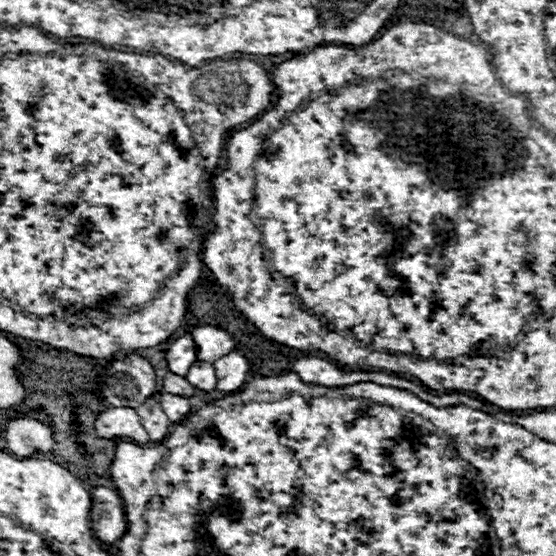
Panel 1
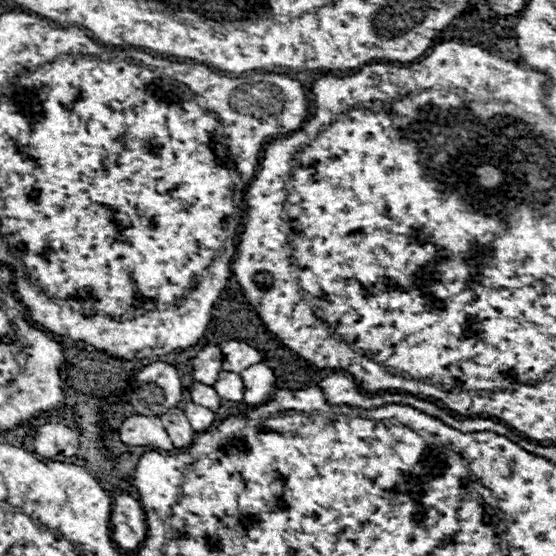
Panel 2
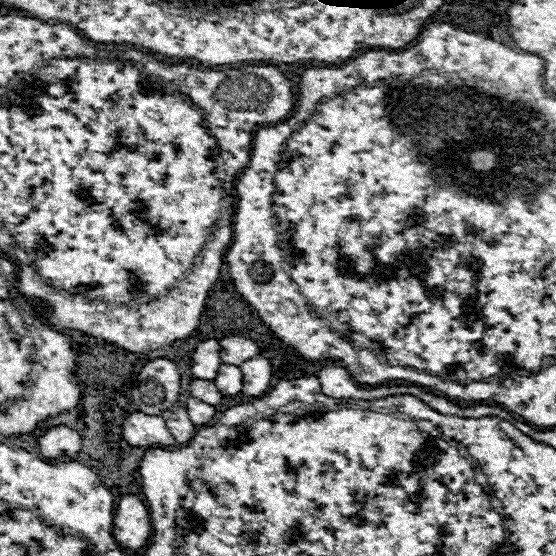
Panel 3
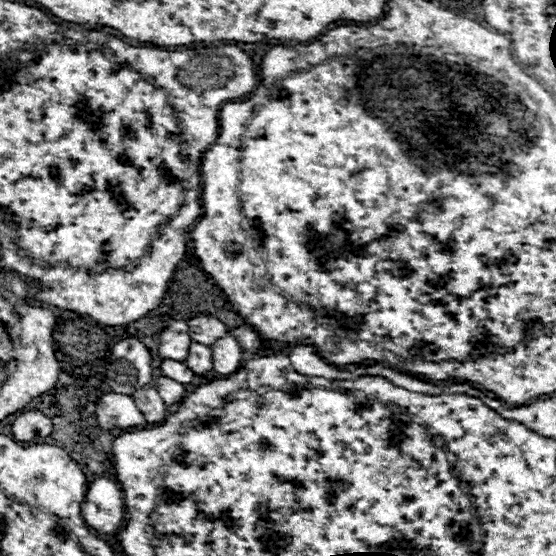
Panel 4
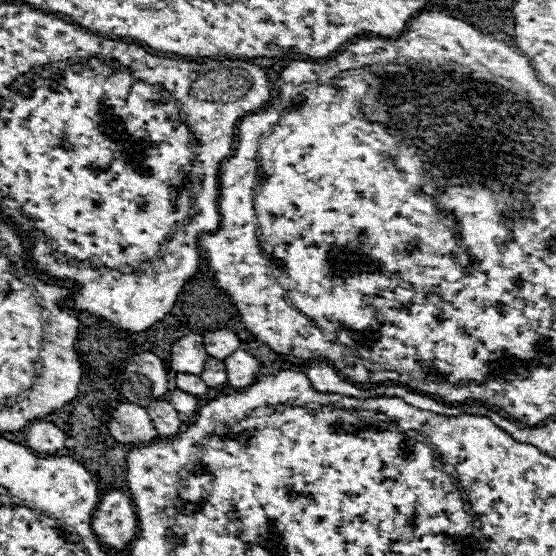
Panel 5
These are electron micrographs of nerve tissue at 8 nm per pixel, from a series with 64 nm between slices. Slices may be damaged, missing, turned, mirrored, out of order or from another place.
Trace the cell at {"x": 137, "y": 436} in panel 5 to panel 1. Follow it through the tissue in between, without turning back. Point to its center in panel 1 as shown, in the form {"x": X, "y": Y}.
{"x": 117, "y": 423}

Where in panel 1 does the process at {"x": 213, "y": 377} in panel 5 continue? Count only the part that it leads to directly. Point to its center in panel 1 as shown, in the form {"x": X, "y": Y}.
{"x": 203, "y": 375}

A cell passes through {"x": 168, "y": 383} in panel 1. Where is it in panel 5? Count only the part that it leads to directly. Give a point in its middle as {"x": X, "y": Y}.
{"x": 194, "y": 386}

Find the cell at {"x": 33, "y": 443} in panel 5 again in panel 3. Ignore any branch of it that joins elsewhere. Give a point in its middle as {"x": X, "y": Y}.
{"x": 57, "y": 440}

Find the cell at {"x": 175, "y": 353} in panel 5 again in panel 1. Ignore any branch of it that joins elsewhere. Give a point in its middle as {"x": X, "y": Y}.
{"x": 183, "y": 353}

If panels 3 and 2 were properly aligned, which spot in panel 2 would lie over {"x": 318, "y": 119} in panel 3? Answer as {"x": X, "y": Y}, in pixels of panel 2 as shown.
{"x": 324, "y": 130}

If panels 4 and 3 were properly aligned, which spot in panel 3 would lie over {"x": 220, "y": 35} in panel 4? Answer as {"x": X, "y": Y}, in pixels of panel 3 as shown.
{"x": 250, "y": 58}

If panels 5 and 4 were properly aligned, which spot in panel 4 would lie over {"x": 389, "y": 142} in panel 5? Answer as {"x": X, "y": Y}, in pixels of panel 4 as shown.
{"x": 366, "y": 126}

